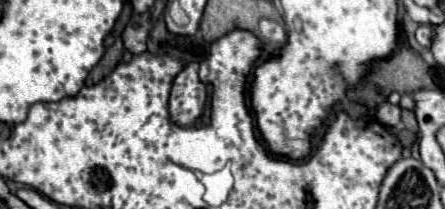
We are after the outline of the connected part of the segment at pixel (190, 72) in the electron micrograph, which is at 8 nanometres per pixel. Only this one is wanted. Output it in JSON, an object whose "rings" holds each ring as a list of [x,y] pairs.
{"rings":[[[186,63],[186,69],[174,79],[170,93],[170,117],[178,125],[194,123],[206,105],[206,87],[198,79],[198,65]]]}

